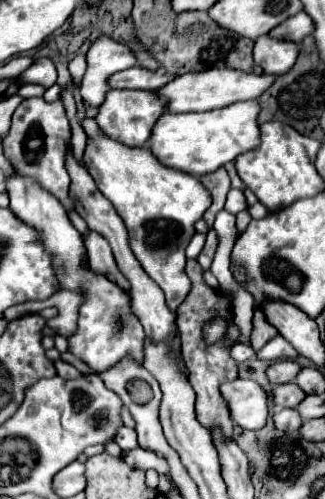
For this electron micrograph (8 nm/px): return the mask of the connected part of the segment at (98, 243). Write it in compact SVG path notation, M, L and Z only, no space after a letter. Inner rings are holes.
M89 229L85 235L85 247L87 247L89 263L93 265L93 269L99 273L105 273L105 277L115 281L123 291L129 291L129 283L125 283L125 277L121 277L121 273L117 273L117 265L115 265L107 239L99 235L97 231Z

